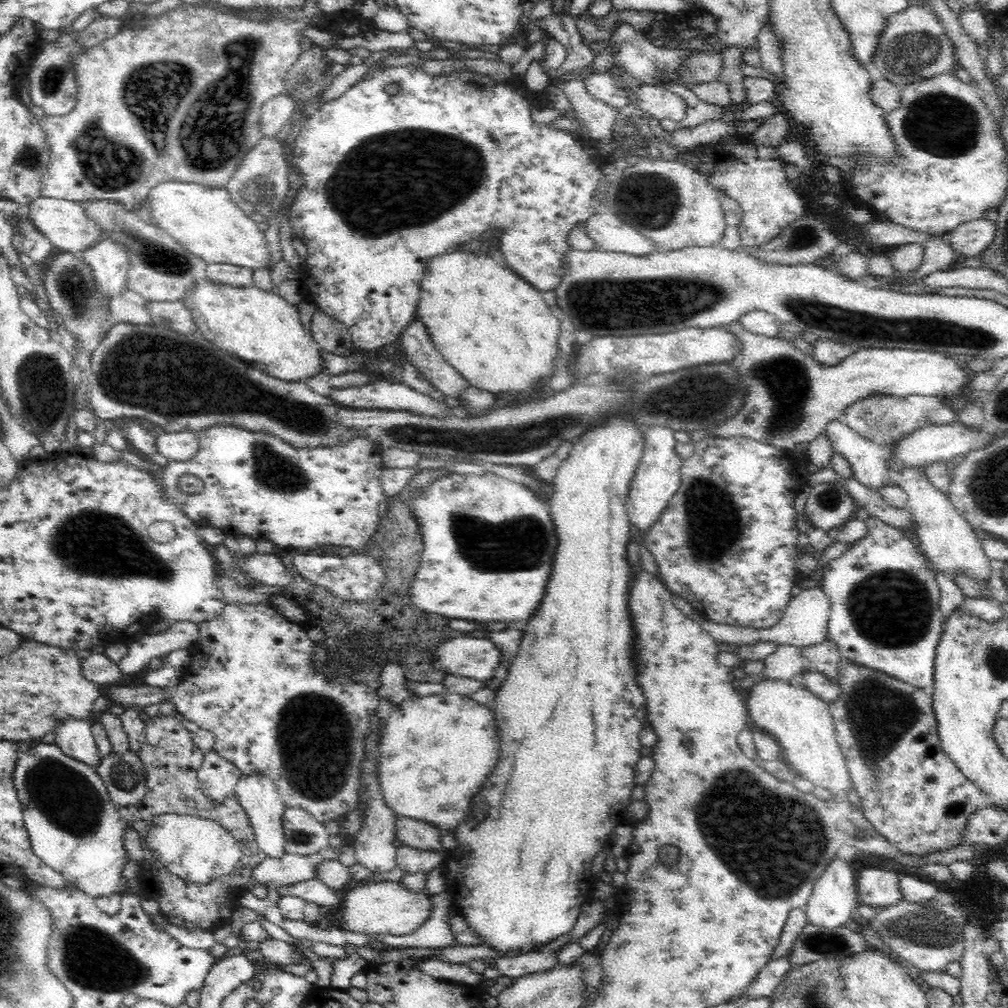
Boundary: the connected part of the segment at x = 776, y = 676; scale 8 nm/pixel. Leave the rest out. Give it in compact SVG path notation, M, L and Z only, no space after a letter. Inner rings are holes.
M778 644L776 652L772 652L768 658L764 658L764 679L783 680L789 682L794 676L806 672L804 666L805 657L800 648Z

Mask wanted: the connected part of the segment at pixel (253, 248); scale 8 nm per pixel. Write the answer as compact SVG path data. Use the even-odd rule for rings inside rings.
M168 181L150 189L147 208L152 220L186 250L210 263L228 263L258 270L269 263L270 251L257 222L240 210L226 187Z

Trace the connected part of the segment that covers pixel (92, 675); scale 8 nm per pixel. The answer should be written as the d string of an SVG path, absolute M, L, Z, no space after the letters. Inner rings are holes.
M90 653L81 662L81 673L84 678L96 684L119 684L125 676L118 663L110 661L105 653Z

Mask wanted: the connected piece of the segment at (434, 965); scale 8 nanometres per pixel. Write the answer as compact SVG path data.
M424 959L418 961L418 970L454 985L476 985L485 980L484 974L474 973L468 964L450 964L443 960Z

